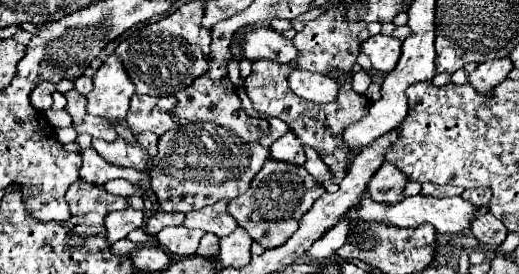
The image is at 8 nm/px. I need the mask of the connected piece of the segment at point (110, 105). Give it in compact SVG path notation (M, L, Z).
M112 53L94 73L94 89L86 95L88 113L106 117L108 121L120 121L128 113L132 95L134 83L126 75L120 57Z

